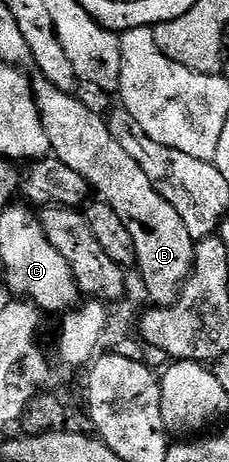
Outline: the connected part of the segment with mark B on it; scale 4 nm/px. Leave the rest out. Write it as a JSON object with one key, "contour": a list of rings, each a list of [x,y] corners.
{"contour":[[[43,76],[32,78],[32,91],[36,93],[38,112],[46,128],[51,153],[62,160],[62,164],[74,168],[95,193],[96,190],[100,193],[97,194],[99,201],[110,204],[120,219],[128,223],[136,252],[135,265],[140,266],[144,290],[155,305],[168,306],[192,272],[197,239],[186,232],[182,216],[178,216],[171,204],[162,200],[154,184],[150,184],[150,176],[138,168],[138,160],[129,156],[122,144],[110,136],[110,128],[103,117],[99,118],[86,103],[79,102],[75,93],[58,89]]]}

